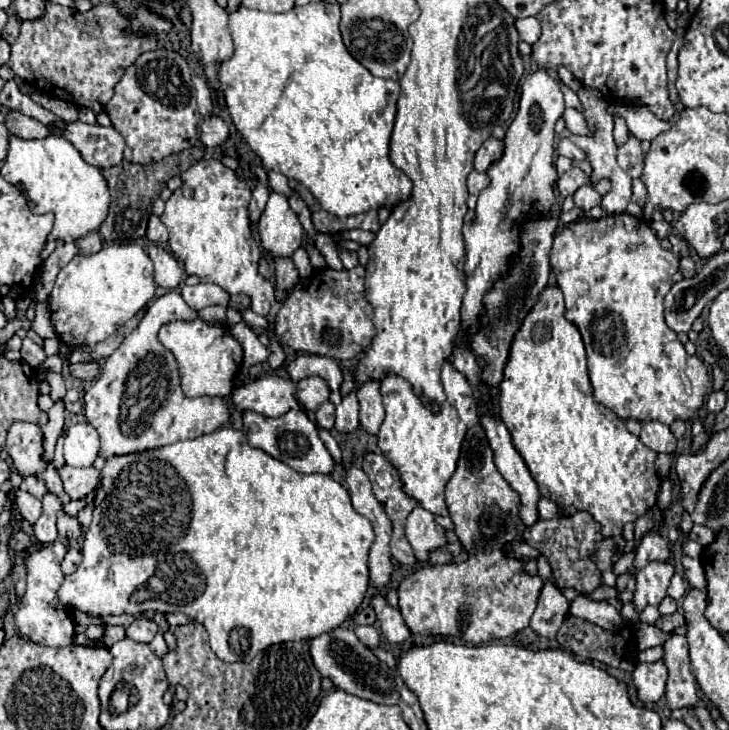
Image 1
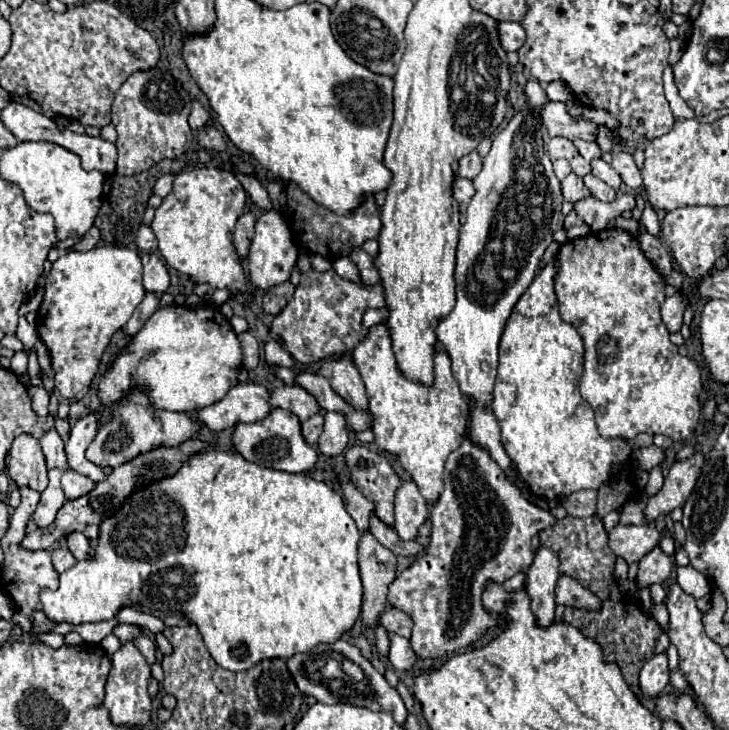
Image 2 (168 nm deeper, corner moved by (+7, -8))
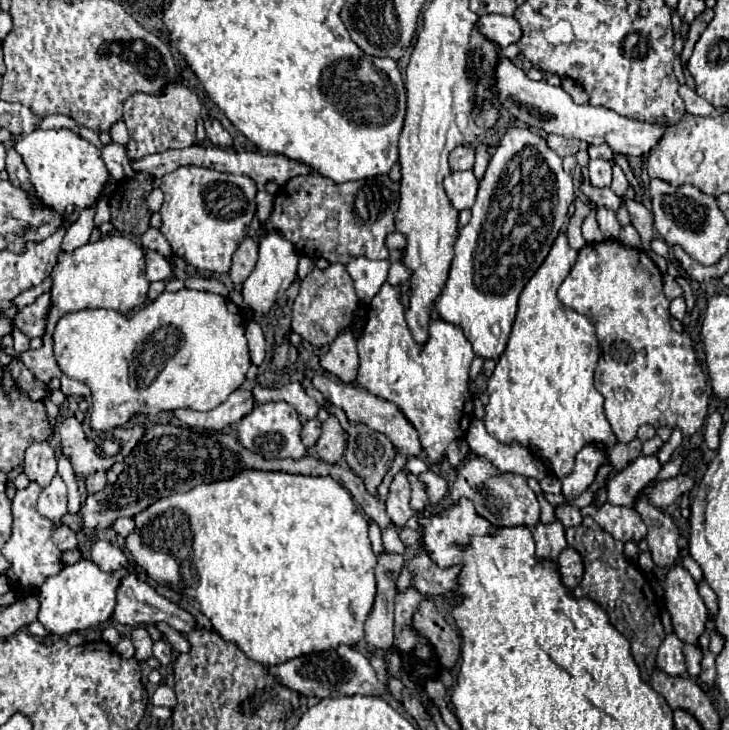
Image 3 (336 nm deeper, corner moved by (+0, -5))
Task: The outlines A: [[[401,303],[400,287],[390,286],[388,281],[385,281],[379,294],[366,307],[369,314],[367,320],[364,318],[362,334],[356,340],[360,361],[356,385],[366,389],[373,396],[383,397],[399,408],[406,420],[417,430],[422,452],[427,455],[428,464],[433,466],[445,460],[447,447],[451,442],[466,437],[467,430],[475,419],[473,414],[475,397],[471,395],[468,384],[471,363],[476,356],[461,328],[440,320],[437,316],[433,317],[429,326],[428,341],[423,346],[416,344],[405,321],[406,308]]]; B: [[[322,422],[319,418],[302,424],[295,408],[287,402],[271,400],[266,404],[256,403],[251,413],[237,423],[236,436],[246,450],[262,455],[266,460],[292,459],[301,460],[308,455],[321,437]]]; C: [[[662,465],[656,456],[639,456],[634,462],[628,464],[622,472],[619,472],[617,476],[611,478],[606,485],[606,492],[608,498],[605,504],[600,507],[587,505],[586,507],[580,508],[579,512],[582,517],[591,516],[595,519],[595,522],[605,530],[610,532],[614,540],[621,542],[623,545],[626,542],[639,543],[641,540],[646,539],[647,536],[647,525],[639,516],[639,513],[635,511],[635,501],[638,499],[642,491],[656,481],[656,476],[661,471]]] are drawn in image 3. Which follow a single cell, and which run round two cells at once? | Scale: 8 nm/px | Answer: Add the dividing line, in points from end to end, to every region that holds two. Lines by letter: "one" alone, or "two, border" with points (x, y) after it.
A: one
B: two, border (303, 424), (300, 437), (302, 443), (309, 451)
C: two, border (606, 503), (620, 505), (633, 507)

